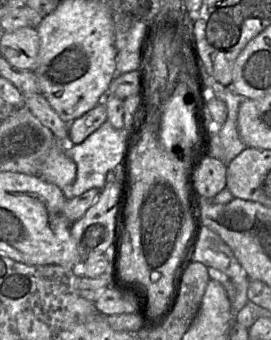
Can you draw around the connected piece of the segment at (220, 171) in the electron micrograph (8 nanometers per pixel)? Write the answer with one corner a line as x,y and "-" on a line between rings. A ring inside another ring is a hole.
212,156
203,160
194,174
194,185
200,197
213,199
226,187
227,163

